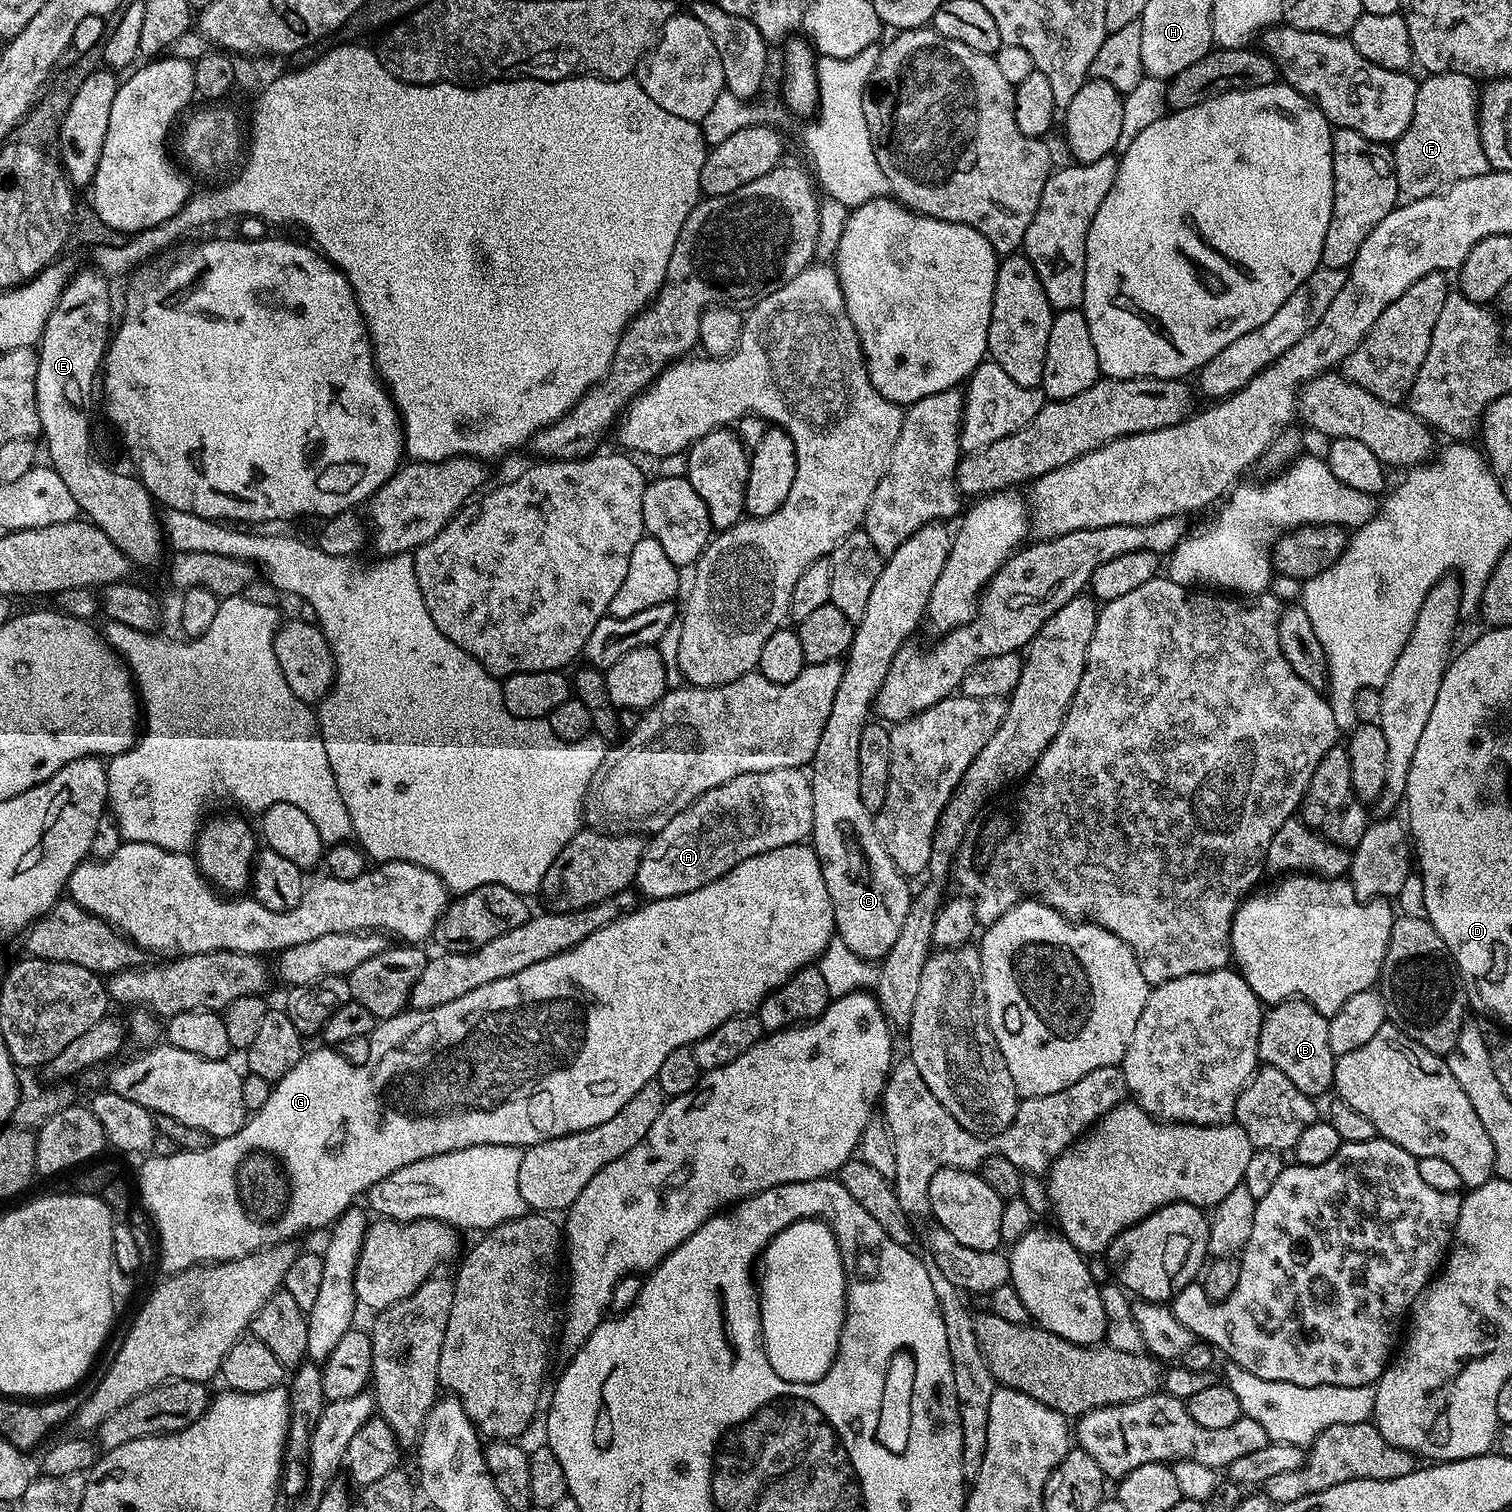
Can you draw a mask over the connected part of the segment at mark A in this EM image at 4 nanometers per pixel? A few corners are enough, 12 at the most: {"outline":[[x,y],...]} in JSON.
{"outline":[[804,768],[738,774],[644,845],[648,900],[807,841]]}

